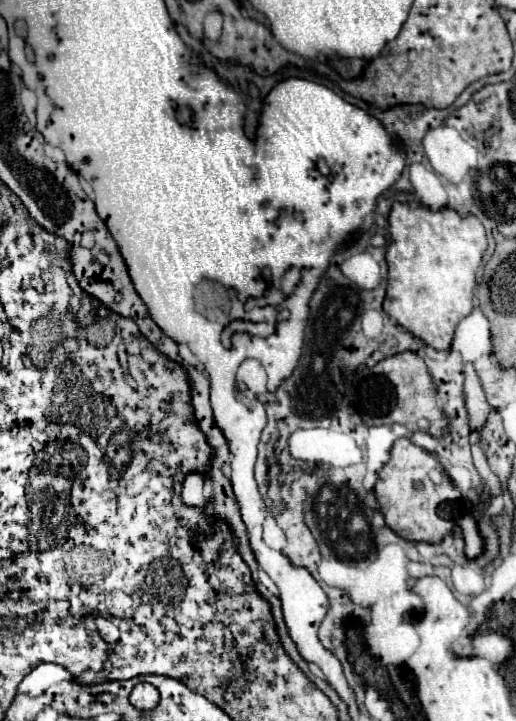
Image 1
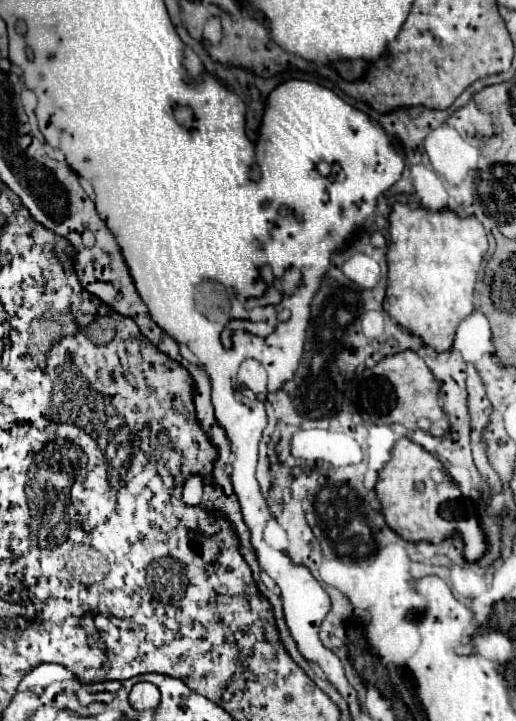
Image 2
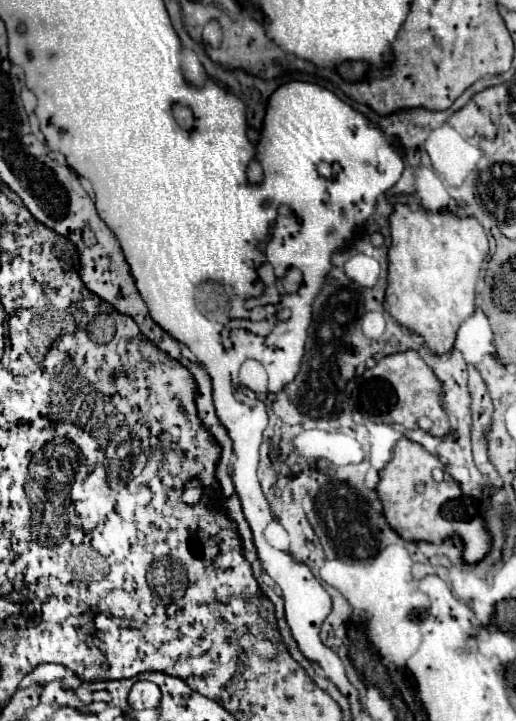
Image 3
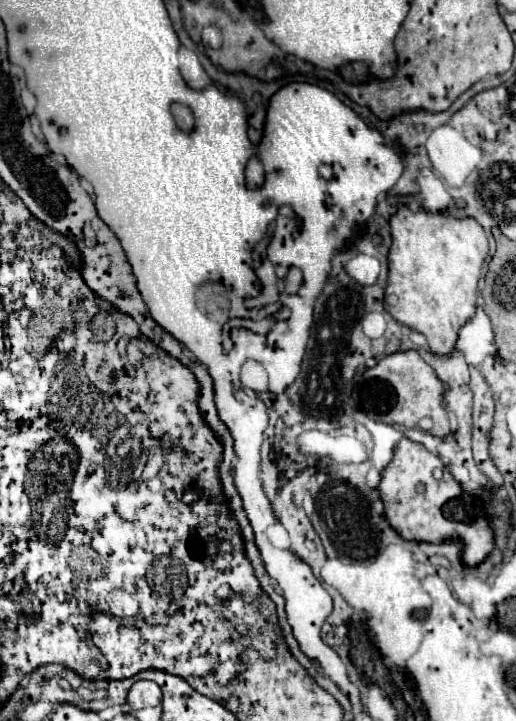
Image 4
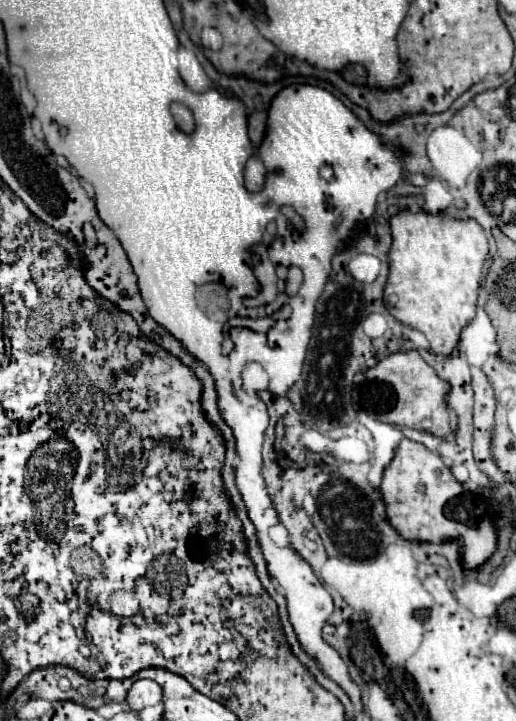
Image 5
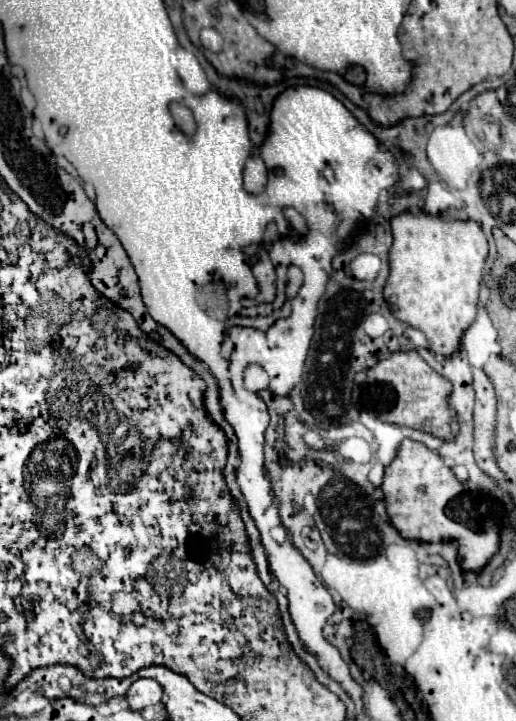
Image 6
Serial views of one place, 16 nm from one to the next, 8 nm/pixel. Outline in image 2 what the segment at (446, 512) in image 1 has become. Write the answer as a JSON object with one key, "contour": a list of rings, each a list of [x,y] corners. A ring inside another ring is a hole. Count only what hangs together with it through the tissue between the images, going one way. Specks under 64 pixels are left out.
{"contour":[[[400,438],[394,444],[392,458],[378,472],[378,484],[374,490],[382,504],[386,524],[404,540],[442,542],[442,538],[460,530],[466,544],[464,546],[466,560],[478,560],[486,552],[486,538],[480,530],[478,518],[472,516],[472,506],[468,506],[464,498],[460,504],[460,490],[444,472],[442,464],[430,452],[410,442],[408,438]]]}

